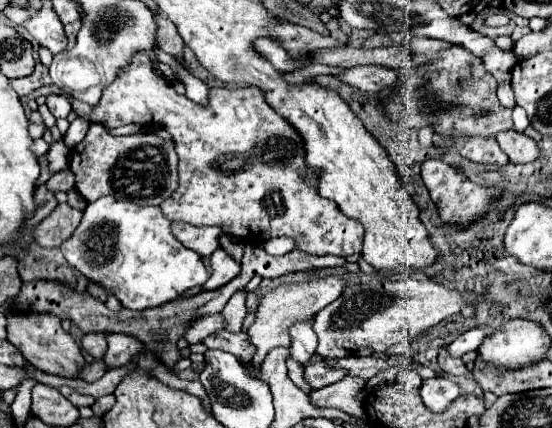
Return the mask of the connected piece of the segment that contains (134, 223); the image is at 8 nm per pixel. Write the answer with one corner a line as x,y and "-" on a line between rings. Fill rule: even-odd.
102,196
86,206
82,214
82,222
78,224
74,234
60,246
60,250
74,272
80,272
82,276
108,288
120,300
120,304
130,310
154,308
164,302
176,300
184,290
192,286
200,286
210,276
206,272
202,258
194,250
182,246
172,236
170,222
164,218
158,206
138,206
134,202
114,200
112,196

